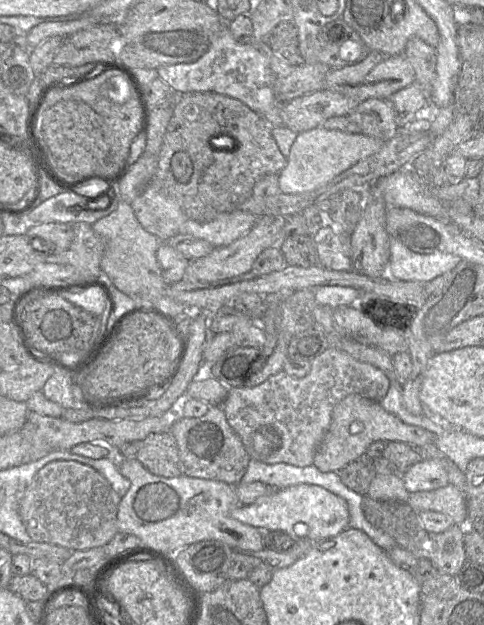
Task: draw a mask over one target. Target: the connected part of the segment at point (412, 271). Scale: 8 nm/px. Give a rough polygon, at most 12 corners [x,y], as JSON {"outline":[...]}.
{"outline":[[390,239],[385,276],[428,283],[461,261],[450,253],[415,253]]}

